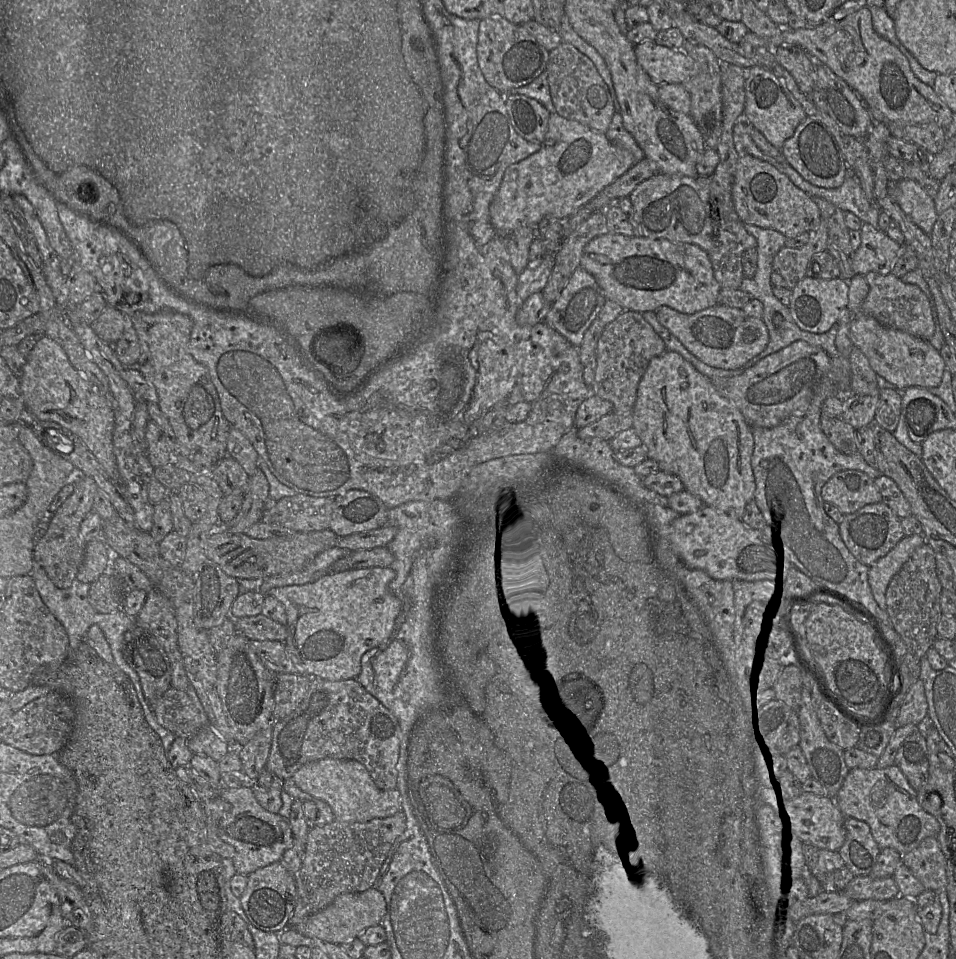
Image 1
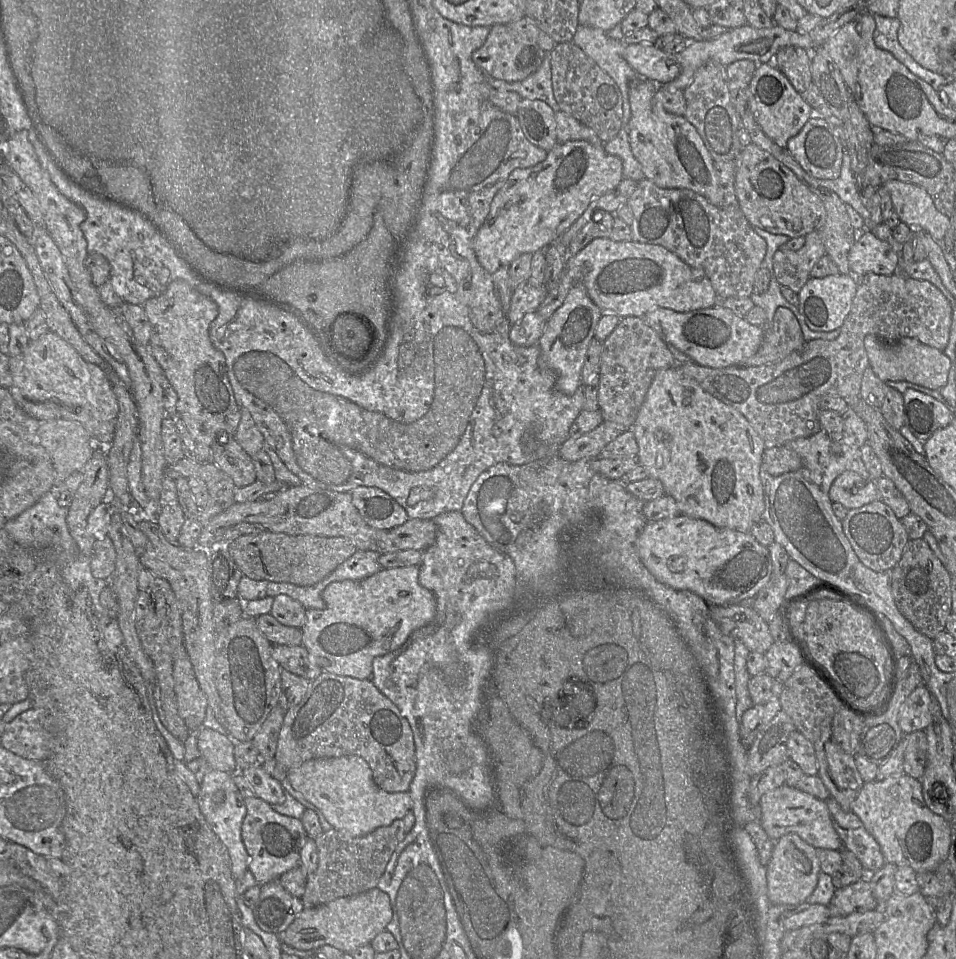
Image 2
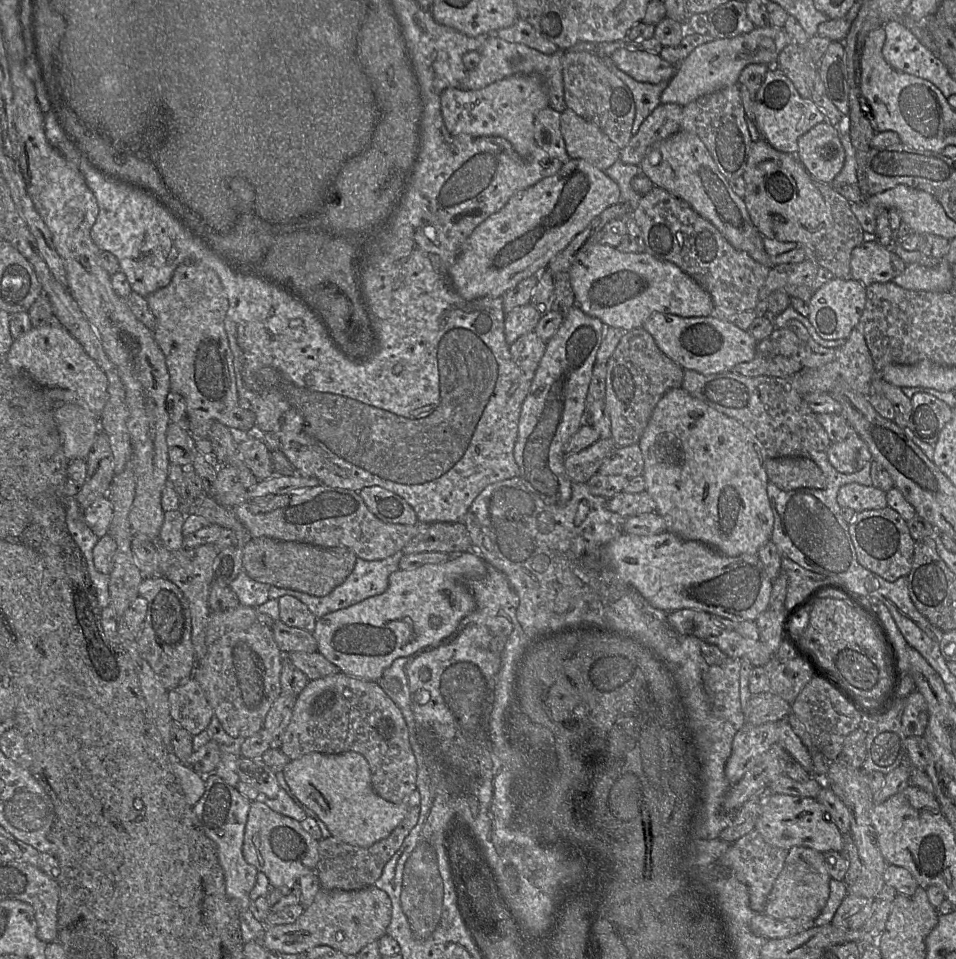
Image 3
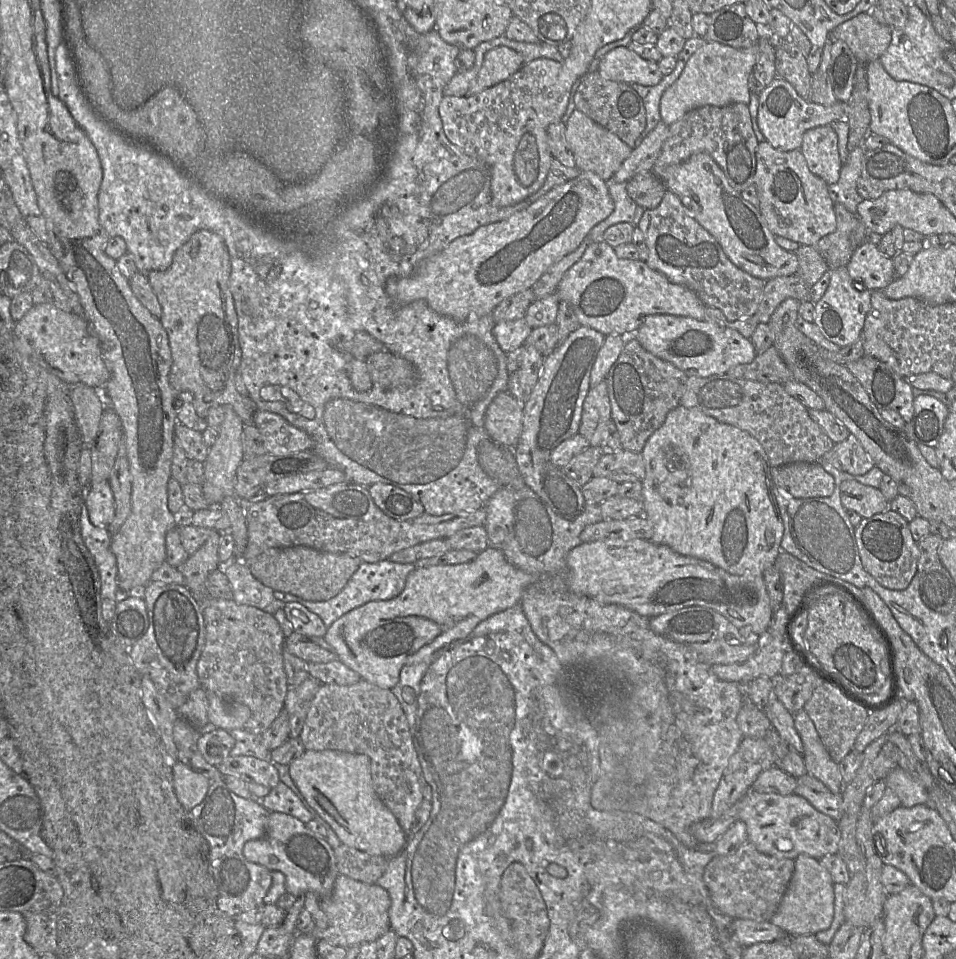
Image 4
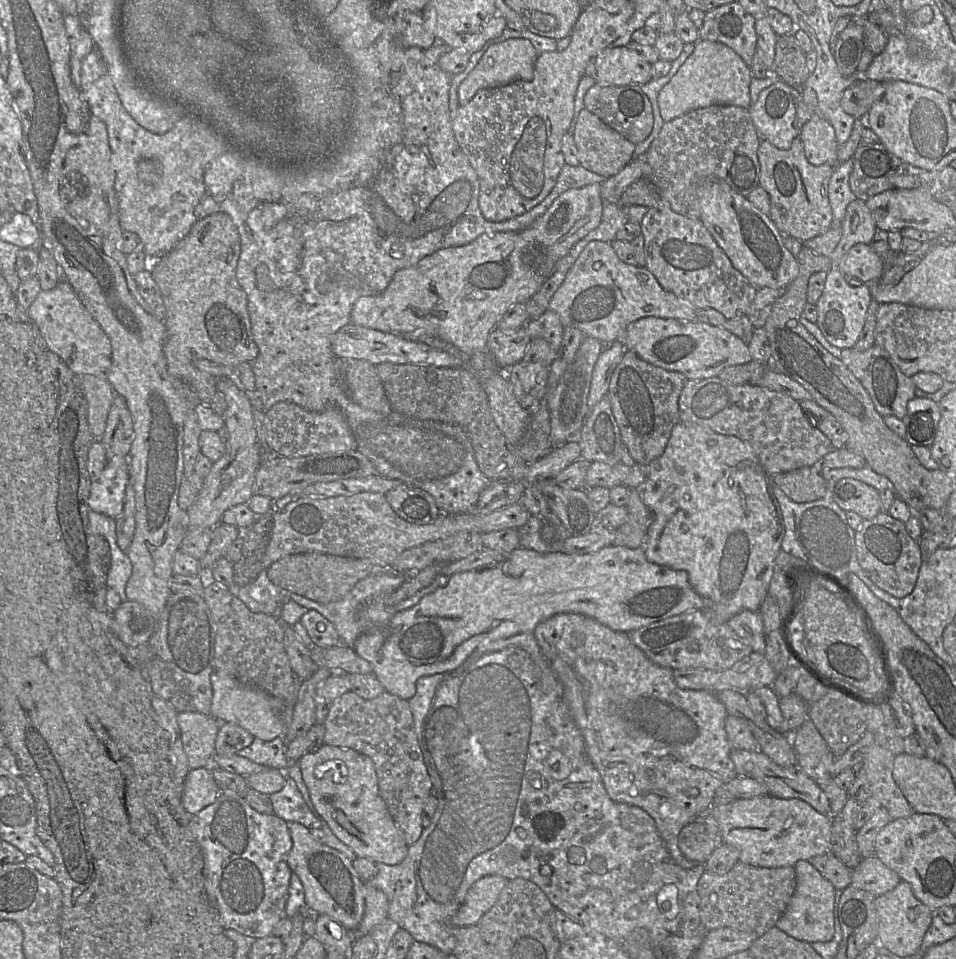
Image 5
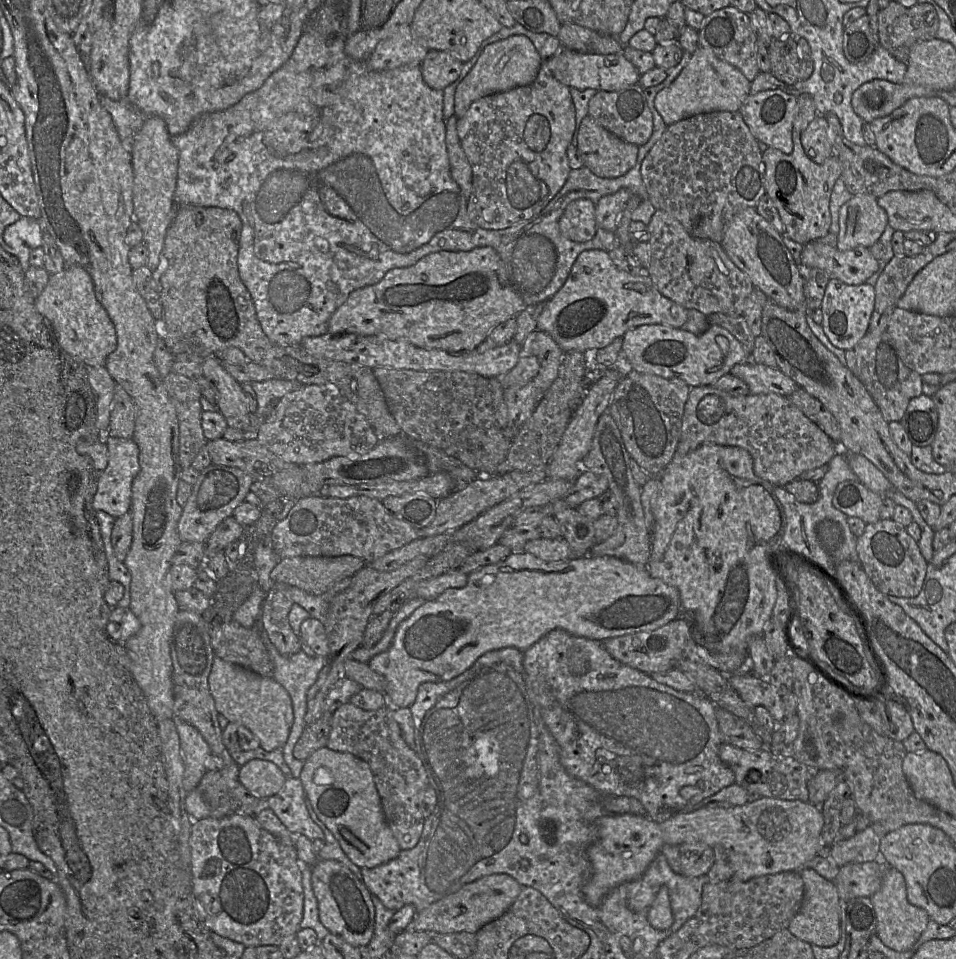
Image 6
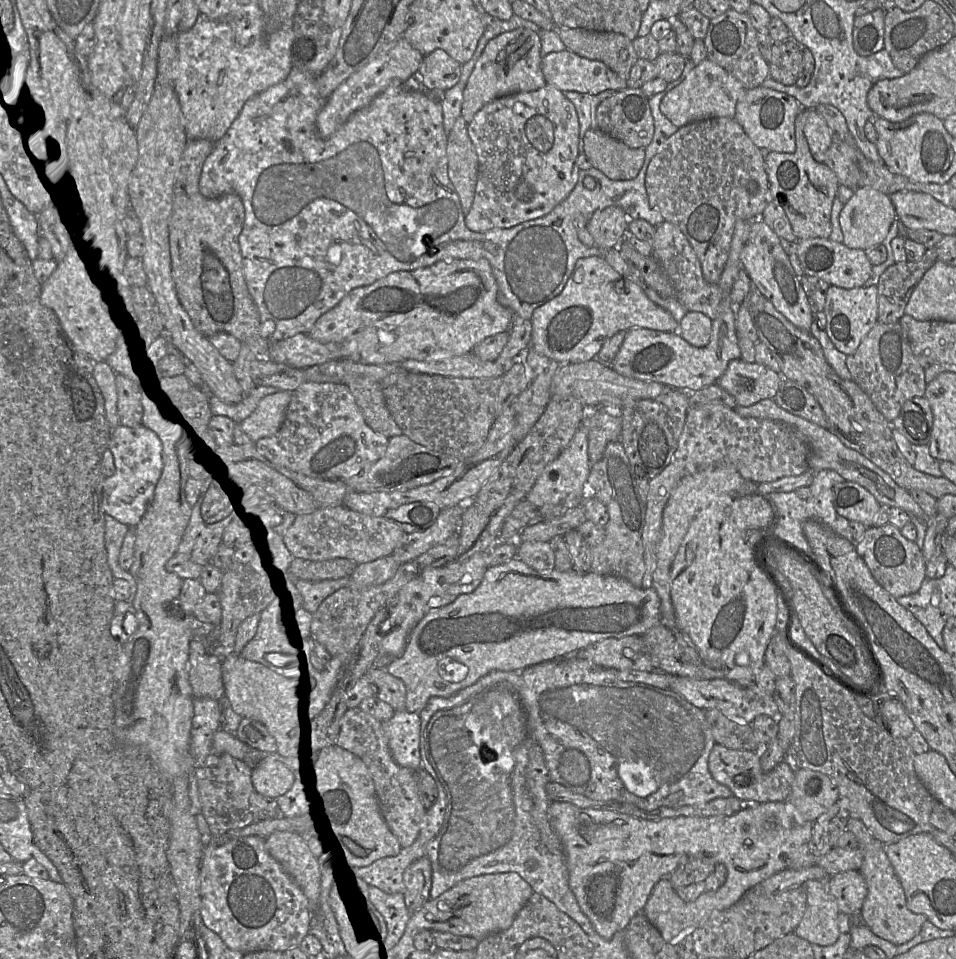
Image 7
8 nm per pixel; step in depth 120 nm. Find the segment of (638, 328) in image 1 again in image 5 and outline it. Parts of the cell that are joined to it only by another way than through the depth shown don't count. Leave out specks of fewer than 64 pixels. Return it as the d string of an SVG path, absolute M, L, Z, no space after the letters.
M631 350L616 366L607 395L623 443L637 463L648 466L663 454L673 427L680 421L678 401L687 380L682 373L654 366Z

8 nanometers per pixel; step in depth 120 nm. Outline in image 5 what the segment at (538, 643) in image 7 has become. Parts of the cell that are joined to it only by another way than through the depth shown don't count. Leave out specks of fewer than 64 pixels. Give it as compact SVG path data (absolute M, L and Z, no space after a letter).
M608 545L597 552L583 555L567 554L562 552L539 553L534 550L520 547L511 551L510 553L505 554L503 559L495 565L479 570L456 573L449 577L439 577L438 580L440 581L440 586L437 587L433 592L425 595L413 607L397 612L386 623L368 627L366 631L362 632L357 637L353 645L353 649L356 654L370 663L372 667L372 673L382 684L385 691L407 701L414 696L416 692L416 681L420 677L452 672L463 665L482 642L490 642L509 638L524 632L533 632L540 622L543 622L556 614L582 614L598 621L612 630L629 633L641 627L675 615L679 615L691 610L706 610L710 607L710 602L697 594L690 585L686 571L675 570L667 566L658 565L648 561L645 555L644 547L630 549L624 546Z

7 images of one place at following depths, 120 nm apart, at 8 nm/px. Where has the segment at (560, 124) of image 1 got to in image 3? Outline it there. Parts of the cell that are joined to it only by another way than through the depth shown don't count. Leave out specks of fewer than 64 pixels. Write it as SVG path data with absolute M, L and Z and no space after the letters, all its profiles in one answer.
M569 159L563 163L556 174L543 178L533 186L517 193L502 209L490 215L475 228L462 245L450 268L453 288L465 300L502 297L522 280L538 275L542 270L548 268L550 261L565 249L596 216L619 202L618 184L605 171L583 159Z

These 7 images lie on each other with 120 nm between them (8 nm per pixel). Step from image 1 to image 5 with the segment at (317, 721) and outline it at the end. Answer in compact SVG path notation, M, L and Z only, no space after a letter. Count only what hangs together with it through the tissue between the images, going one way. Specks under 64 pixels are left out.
M347 691L335 700L323 725L324 744L350 748L370 757L375 767L379 793L390 815L406 844L414 844L423 831L422 809L432 783L423 762L409 702L387 691L370 700Z

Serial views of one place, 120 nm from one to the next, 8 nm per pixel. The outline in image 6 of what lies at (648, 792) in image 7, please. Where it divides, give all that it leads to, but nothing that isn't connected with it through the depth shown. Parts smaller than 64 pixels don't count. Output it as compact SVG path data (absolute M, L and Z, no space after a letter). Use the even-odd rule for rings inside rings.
M562 629L550 631L523 652L523 668L529 678L527 680L528 695L538 707L542 720L558 745L561 765L569 775L586 782L602 795L633 797L643 805L647 817L655 822L663 822L673 814L681 812L689 806L695 806L705 798L735 783L733 771L720 760L718 754L719 747L723 741L715 716L717 707L702 693L697 691L682 692L661 684L655 681L650 674L627 666L613 658L604 648L601 641L574 636ZM699 782L705 784L704 789L689 799L684 798L681 794L682 788L696 785Z

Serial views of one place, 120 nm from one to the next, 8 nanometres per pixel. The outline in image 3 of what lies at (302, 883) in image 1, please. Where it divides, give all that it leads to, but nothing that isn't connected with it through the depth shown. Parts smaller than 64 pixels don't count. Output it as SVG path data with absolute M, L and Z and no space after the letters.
M419 807L409 810L399 825L386 837L369 847L348 844L334 836L318 841L319 861L316 873L320 886L326 890L353 891L373 885L381 876L387 862L399 850L405 838L418 823Z

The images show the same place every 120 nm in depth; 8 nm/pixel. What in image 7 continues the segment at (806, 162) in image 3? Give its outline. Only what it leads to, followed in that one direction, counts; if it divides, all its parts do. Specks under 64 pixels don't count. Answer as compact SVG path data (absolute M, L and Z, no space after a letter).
M805 109L804 134L814 160L824 163L832 138L825 119L815 109Z

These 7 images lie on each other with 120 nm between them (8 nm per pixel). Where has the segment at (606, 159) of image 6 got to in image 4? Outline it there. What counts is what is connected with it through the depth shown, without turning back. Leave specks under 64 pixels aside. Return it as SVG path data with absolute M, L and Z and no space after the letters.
M577 108L565 123L566 140L572 150L576 167L580 171L590 171L604 181L612 178L623 161L631 154L632 148L618 136L608 131Z

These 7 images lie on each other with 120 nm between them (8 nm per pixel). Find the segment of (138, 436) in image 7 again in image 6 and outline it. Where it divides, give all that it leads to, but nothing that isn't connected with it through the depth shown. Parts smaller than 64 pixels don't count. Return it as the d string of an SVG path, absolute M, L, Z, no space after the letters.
M105 436L108 464L97 479L97 491L93 498L95 511L105 511L114 518L119 518L131 509L132 483L140 470L139 448L134 440Z

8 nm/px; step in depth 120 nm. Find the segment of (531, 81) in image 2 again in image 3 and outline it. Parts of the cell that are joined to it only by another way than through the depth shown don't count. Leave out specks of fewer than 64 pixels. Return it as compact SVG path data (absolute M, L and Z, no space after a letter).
M488 34L480 49L480 62L474 69L467 71L459 88L477 90L515 74L534 74L544 85L549 97L549 107L563 113L567 108L564 100L563 55L564 52L560 49L552 55L546 55L526 45L507 42L496 34Z

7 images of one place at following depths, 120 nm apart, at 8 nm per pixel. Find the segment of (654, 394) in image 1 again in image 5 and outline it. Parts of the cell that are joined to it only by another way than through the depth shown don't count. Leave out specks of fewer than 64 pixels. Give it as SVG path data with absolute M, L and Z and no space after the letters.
M679 421L672 429L671 436L663 454L647 466L647 476L640 490L642 500L651 512L651 522L647 530L644 551L648 561L667 566L675 570L686 571L689 583L697 594L710 602L709 617L715 623L727 623L742 610L759 611L774 571L775 559L781 549L784 537L784 523L780 505L773 493L772 475L762 467L752 445L738 437L714 432L711 428L699 424Z

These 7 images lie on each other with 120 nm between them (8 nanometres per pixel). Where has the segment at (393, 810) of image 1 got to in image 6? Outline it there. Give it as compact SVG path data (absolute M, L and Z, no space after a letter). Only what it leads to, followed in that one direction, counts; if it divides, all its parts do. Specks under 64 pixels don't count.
M322 747L304 760L300 780L317 817L360 868L372 868L394 859L401 851L386 822L380 795L369 764L349 753Z

